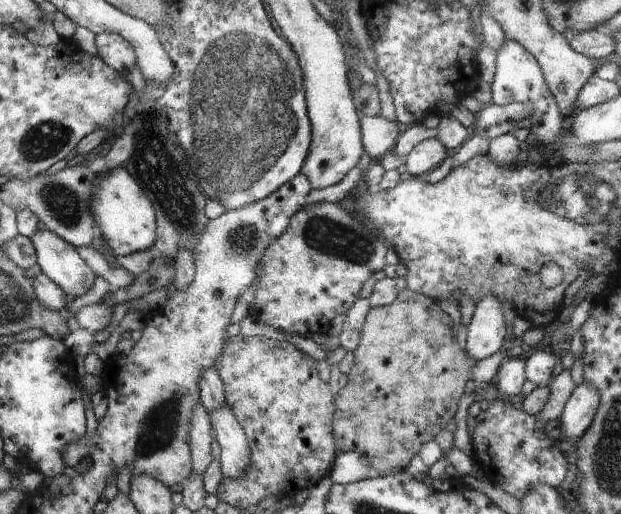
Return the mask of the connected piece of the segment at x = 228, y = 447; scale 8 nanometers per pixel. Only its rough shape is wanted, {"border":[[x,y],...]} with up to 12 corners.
{"border":[[226,403],[210,413],[224,478],[246,475],[251,451]]}

